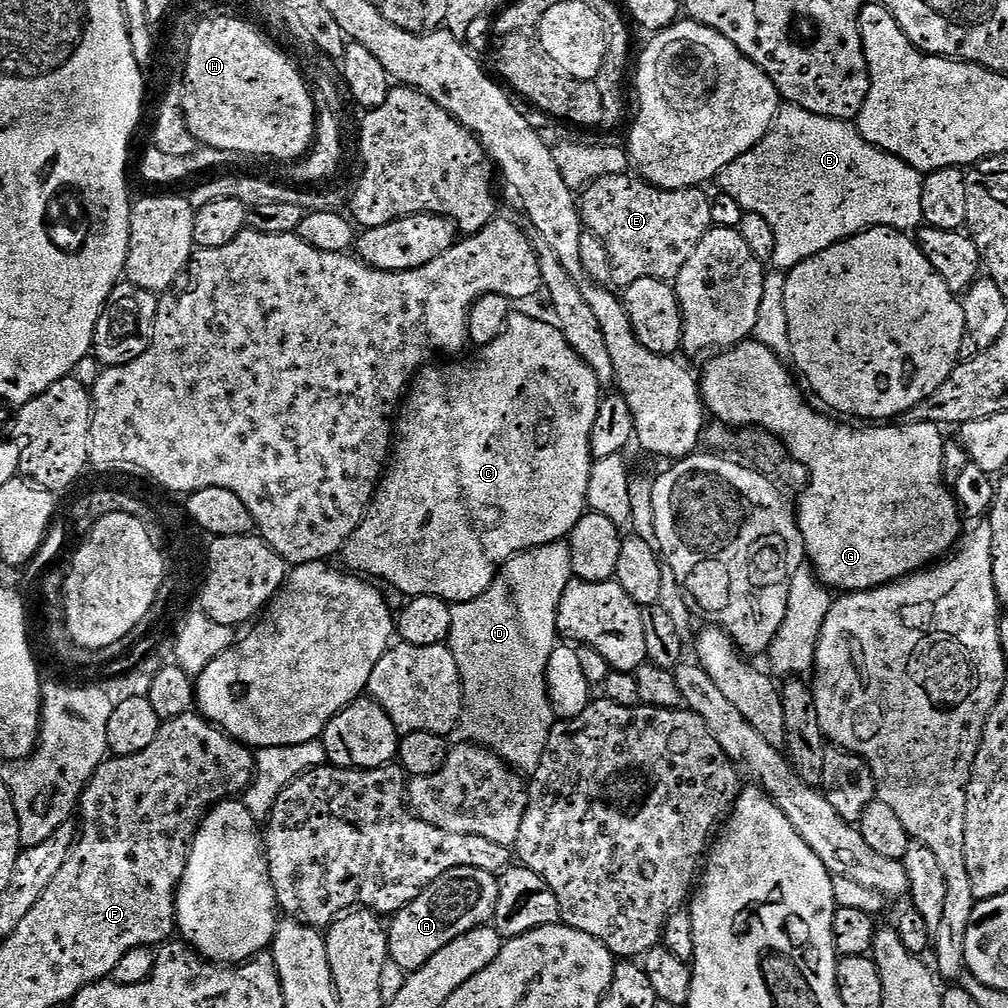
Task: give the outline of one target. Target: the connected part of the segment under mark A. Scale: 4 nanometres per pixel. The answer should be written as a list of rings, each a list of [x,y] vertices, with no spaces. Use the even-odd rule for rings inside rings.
[[[475,870],[453,875],[445,879],[435,891],[423,892],[401,912],[395,913],[387,925],[390,959],[398,962],[406,974],[426,966],[450,942],[475,928],[491,925],[496,919],[499,893],[500,882],[493,873]]]

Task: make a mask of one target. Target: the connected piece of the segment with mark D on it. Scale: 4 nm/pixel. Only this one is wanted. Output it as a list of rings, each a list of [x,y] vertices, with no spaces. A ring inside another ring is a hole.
[[[567,543],[544,544],[513,556],[484,595],[476,600],[458,604],[452,610],[452,625],[446,641],[458,662],[458,670],[467,699],[476,707],[482,719],[476,732],[487,747],[504,757],[517,770],[535,770],[540,767],[548,733],[552,731],[545,668],[551,652],[558,644],[556,611],[566,586],[572,583],[572,551]]]

